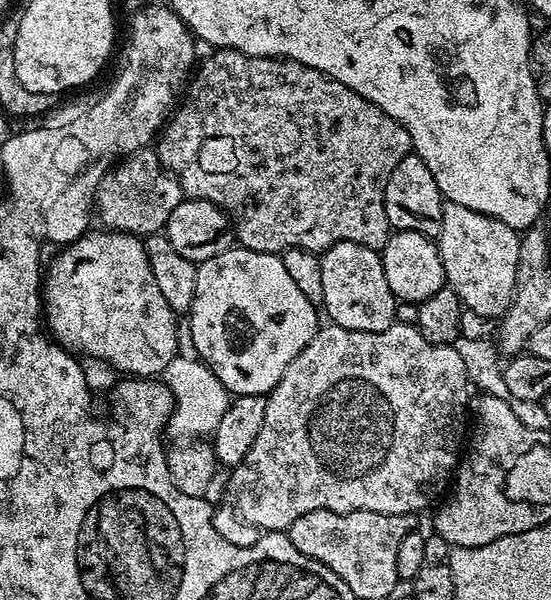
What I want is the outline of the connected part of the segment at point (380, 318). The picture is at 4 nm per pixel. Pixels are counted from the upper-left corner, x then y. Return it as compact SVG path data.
M339 241L320 256L323 269L323 311L329 314L330 324L362 331L379 333L397 322L398 298L387 285L383 261L378 252L355 241Z

